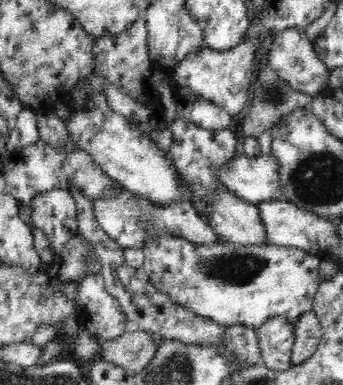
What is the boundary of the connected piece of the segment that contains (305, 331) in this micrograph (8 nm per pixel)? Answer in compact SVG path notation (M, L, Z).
M313 311L295 324L295 335L296 341L290 357L290 367L303 365L319 349L322 331L317 316Z

